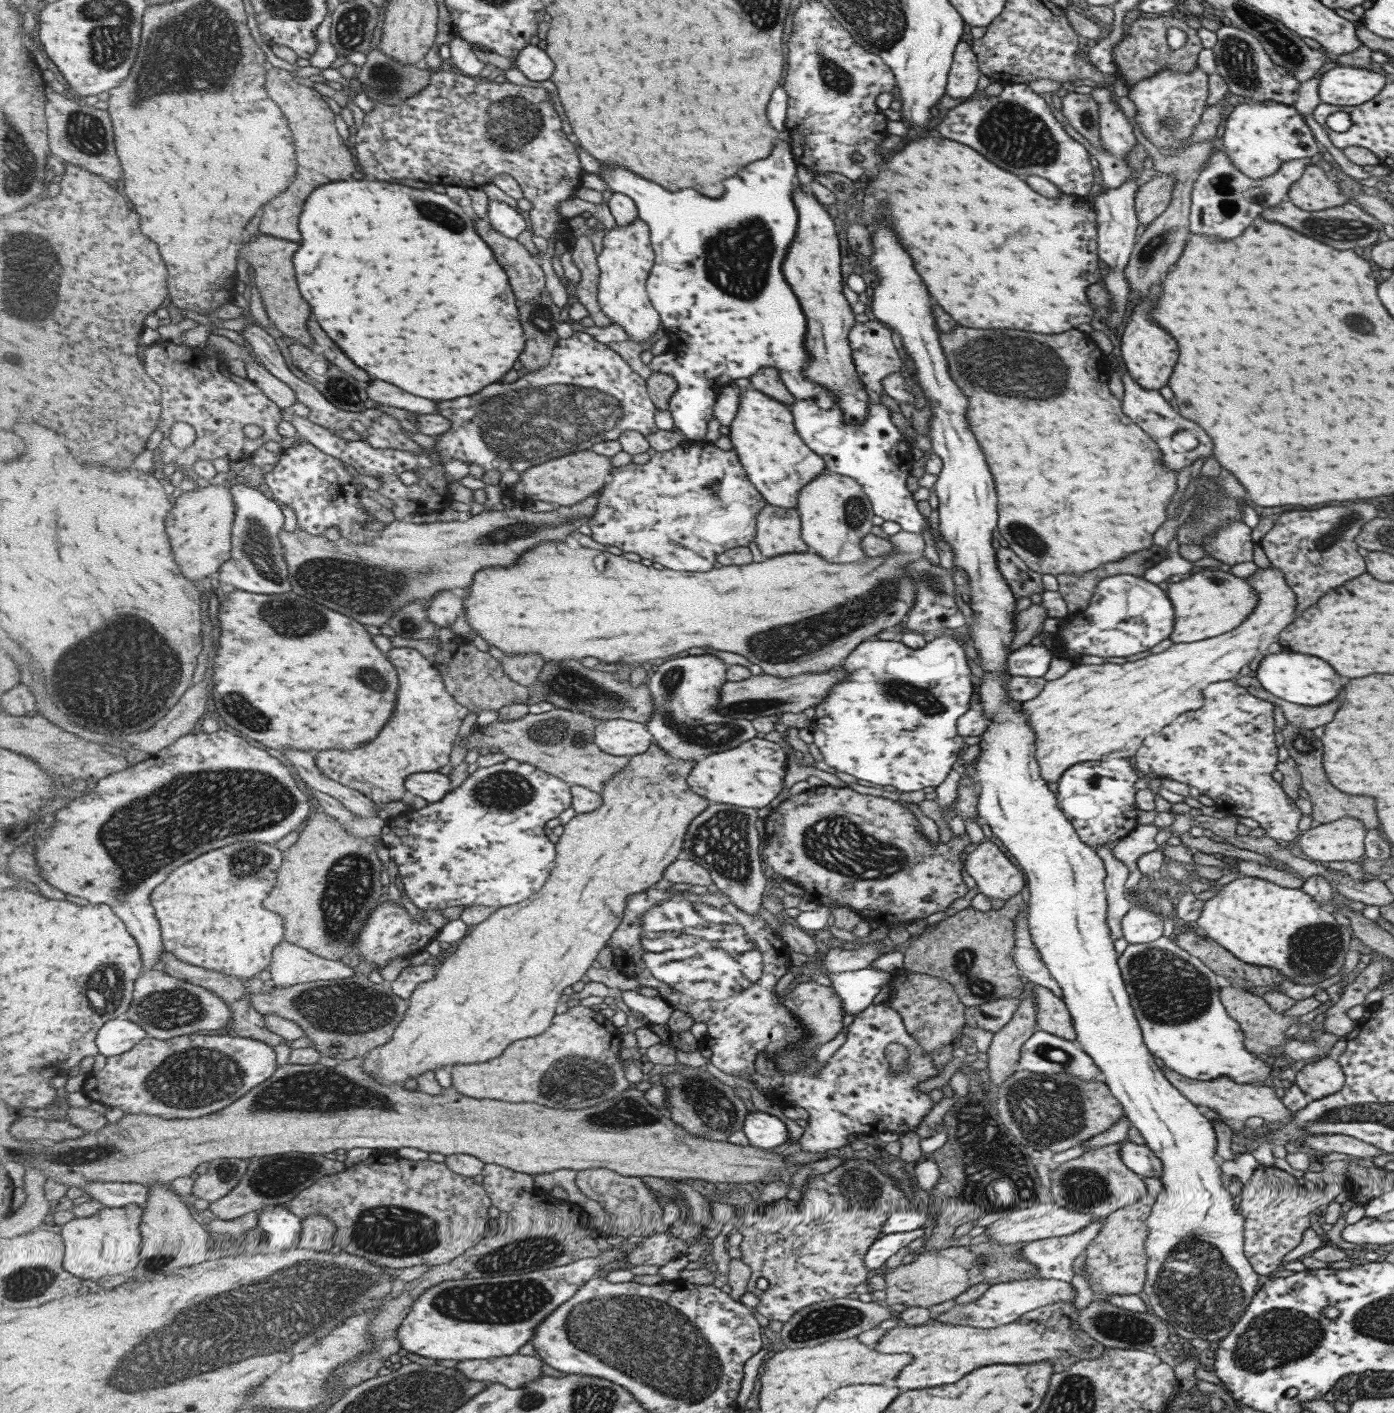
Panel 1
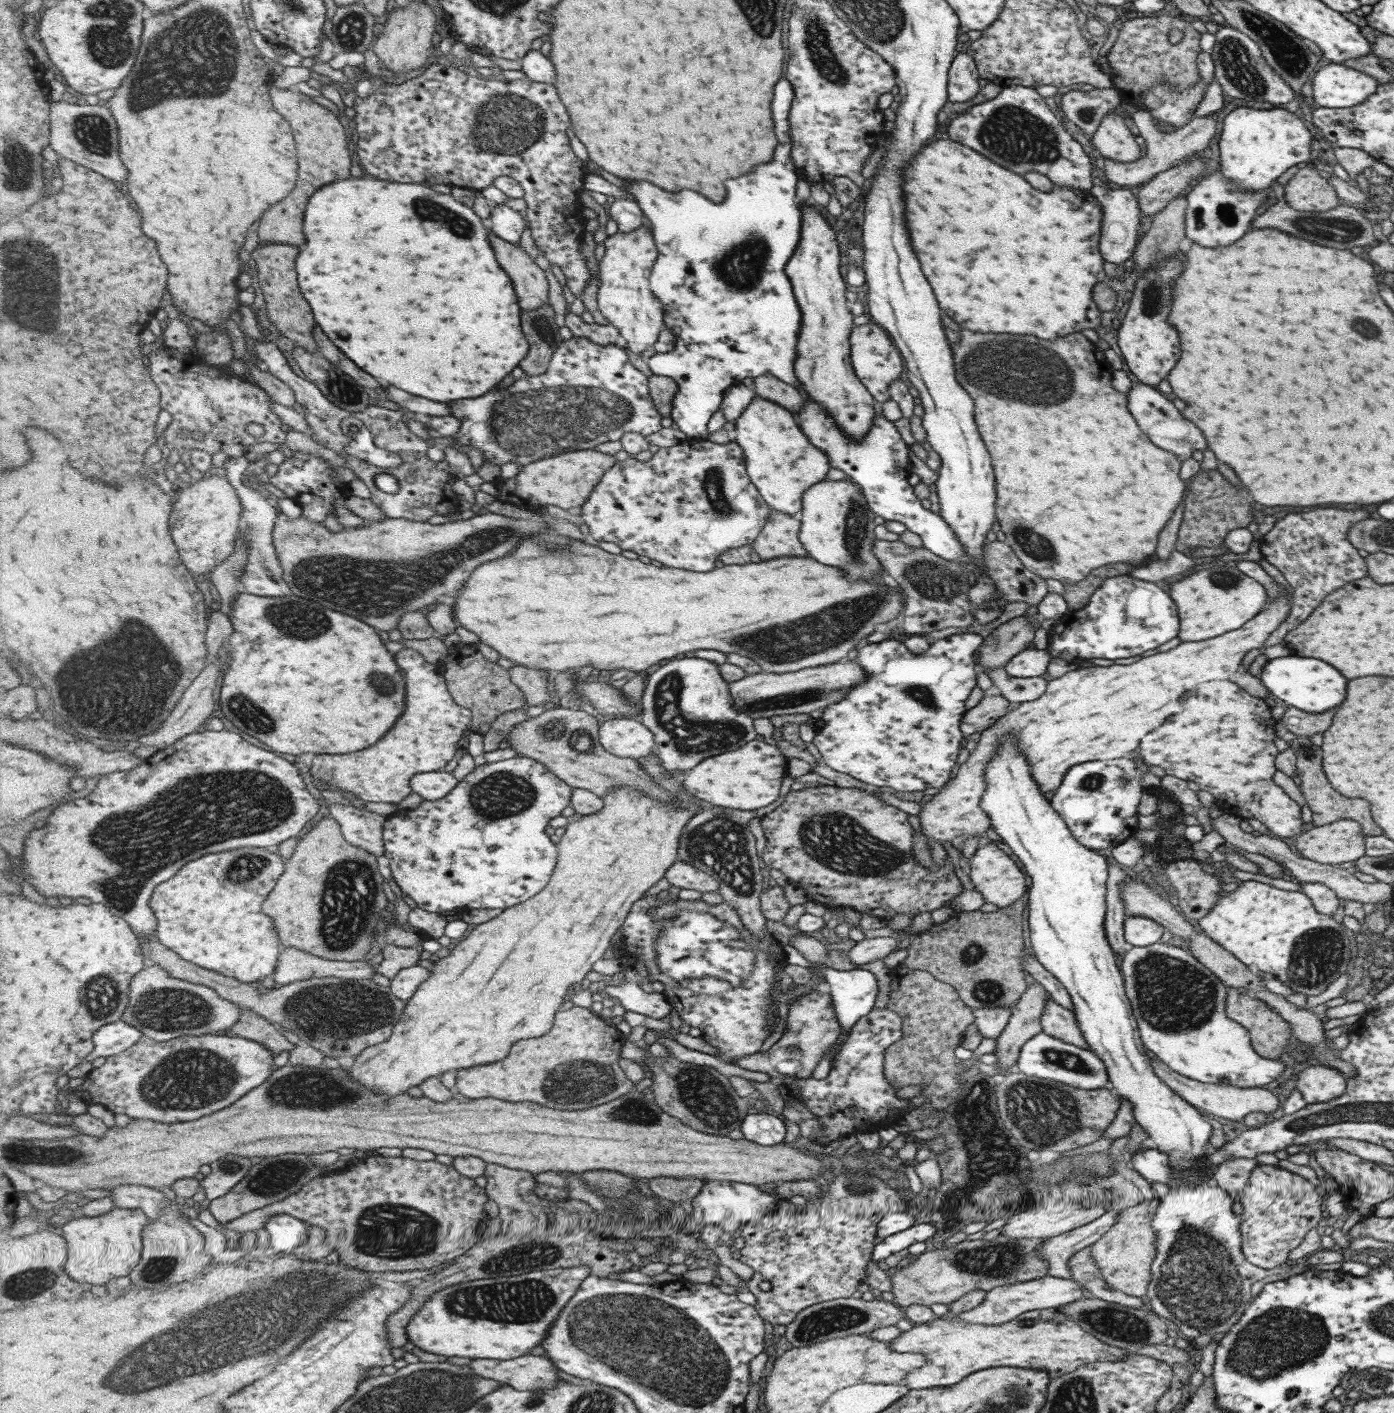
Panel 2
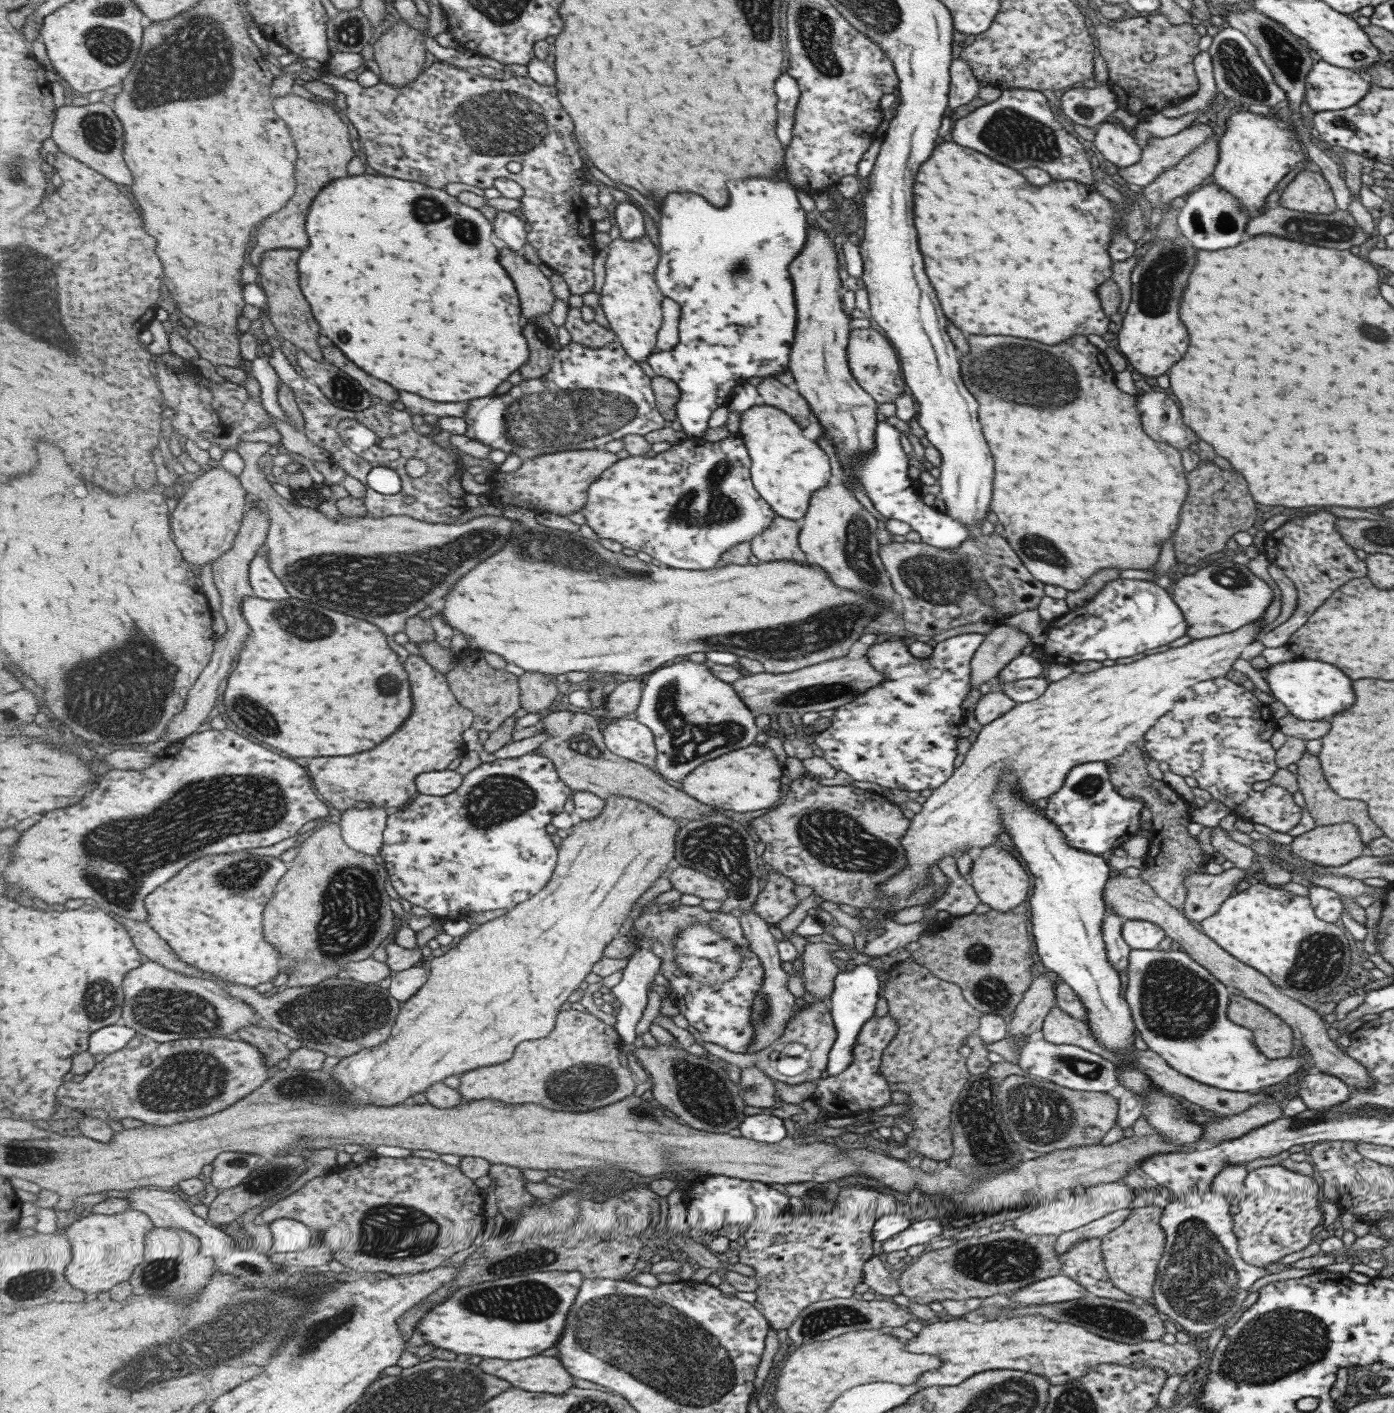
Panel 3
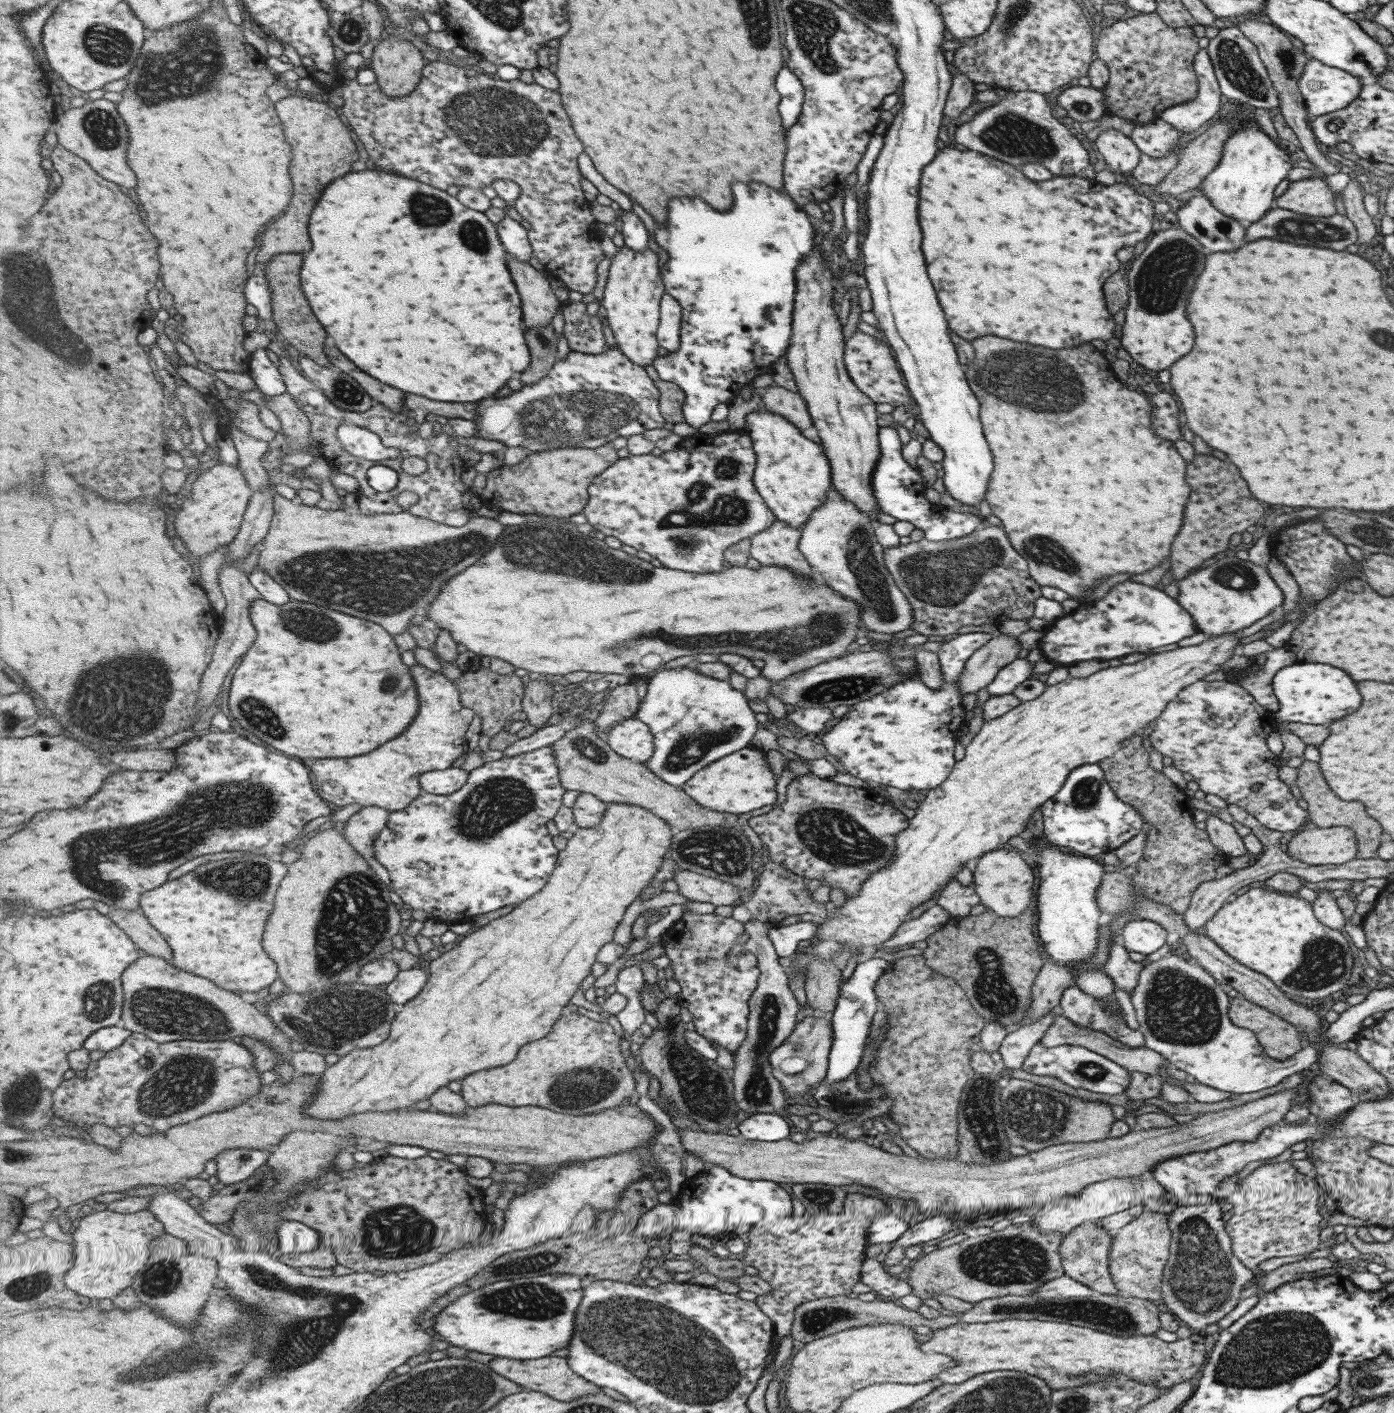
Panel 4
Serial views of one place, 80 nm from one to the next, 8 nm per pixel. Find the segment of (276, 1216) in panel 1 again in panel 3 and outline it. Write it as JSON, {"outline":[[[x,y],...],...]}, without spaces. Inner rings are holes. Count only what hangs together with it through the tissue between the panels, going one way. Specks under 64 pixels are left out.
{"outline":[[[281,1219],[269,1224],[272,1232],[272,1252],[305,1250],[312,1243],[314,1230],[293,1219]]]}

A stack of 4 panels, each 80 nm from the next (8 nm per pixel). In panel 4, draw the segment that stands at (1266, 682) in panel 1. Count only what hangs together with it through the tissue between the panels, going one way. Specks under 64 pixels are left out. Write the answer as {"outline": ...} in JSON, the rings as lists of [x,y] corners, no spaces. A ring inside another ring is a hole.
{"outline":[[[1297,662],[1285,666],[1279,672],[1275,672],[1270,685],[1278,702],[1278,710],[1274,713],[1277,722],[1295,721],[1323,725],[1355,712],[1355,708],[1359,708],[1361,702],[1353,680],[1343,670],[1331,668],[1327,664]]]}

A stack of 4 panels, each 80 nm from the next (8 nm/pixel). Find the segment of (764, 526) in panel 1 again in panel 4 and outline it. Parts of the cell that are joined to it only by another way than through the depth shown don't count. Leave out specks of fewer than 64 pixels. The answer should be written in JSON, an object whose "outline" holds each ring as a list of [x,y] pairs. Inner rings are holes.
{"outline":[[[775,519],[770,527],[765,531],[758,532],[752,539],[752,557],[763,566],[783,566],[802,577],[811,576],[813,570],[809,570],[809,563],[806,557],[798,548],[798,540],[801,538],[802,531],[796,528],[791,528],[785,521]]]}

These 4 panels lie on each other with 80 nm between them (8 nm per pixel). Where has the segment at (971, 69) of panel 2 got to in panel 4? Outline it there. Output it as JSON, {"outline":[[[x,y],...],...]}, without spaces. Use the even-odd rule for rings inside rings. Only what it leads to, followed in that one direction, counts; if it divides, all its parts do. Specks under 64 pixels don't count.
{"outline":[[[951,70],[951,75],[951,88],[948,90],[942,110],[945,122],[958,118],[959,113],[973,100],[973,94],[976,94],[973,89],[974,82],[971,82],[965,74]]]}

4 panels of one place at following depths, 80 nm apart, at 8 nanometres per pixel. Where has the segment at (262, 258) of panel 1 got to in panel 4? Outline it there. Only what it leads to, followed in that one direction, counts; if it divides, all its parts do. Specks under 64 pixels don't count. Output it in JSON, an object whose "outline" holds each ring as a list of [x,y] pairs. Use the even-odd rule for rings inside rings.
{"outline":[[[279,254],[267,264],[267,278],[271,284],[273,321],[277,326],[277,332],[283,335],[287,342],[300,353],[310,356],[315,362],[324,367],[333,367],[330,357],[326,355],[325,338],[327,332],[323,324],[315,318],[303,290],[301,290],[301,266],[303,266],[303,254]]]}

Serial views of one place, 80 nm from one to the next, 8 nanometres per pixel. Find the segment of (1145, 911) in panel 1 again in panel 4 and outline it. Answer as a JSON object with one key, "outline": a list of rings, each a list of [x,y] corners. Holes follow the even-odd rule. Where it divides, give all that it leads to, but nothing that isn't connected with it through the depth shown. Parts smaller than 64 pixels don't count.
{"outline":[[[1137,919],[1126,922],[1119,930],[1120,943],[1129,952],[1148,955],[1161,948],[1167,932],[1150,920]]]}

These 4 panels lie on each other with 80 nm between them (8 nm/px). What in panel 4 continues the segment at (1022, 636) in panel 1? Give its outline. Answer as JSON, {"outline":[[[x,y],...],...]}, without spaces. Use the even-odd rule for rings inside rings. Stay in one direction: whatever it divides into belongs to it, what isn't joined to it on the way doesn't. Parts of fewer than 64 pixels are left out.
{"outline":[[[996,633],[994,637],[973,651],[963,666],[956,684],[960,693],[975,693],[986,687],[997,672],[1021,656],[1017,640],[1013,636]]]}

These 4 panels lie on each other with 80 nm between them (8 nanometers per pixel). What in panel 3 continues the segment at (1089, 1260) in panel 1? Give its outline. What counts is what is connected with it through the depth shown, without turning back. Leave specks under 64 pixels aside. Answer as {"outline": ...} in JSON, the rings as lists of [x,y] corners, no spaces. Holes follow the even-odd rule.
{"outline":[[[1157,1205],[1134,1208],[1120,1226],[1100,1238],[1104,1269],[1115,1288],[1138,1301],[1152,1296],[1152,1286],[1156,1279],[1157,1263],[1163,1252],[1165,1233],[1159,1228],[1161,1209]]]}

